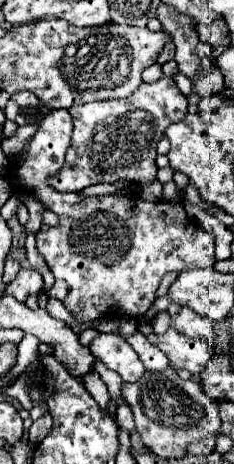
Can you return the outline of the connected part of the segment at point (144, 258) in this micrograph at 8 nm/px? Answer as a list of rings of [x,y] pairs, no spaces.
[[[52,110],[42,122],[38,132],[30,138],[30,152],[26,162],[16,170],[18,182],[24,190],[42,204],[56,212],[60,224],[46,232],[36,234],[38,252],[44,256],[48,268],[54,274],[54,286],[48,290],[48,296],[58,298],[68,312],[74,314],[78,322],[92,322],[96,318],[142,318],[156,300],[156,290],[164,274],[176,270],[194,270],[194,268],[212,268],[214,258],[214,234],[206,232],[202,226],[196,226],[182,204],[172,202],[146,202],[140,196],[100,196],[100,198],[80,198],[76,192],[58,192],[46,188],[46,180],[58,172],[64,164],[66,148],[70,146],[72,120],[68,110]]]

